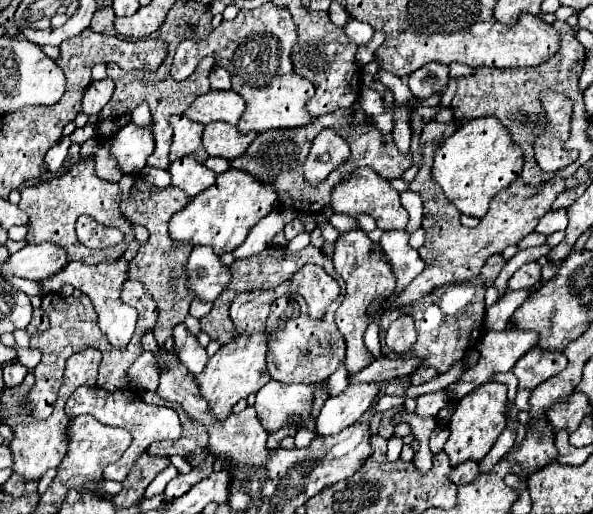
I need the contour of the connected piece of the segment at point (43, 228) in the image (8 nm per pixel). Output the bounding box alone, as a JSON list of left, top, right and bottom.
[18,158,134,264]

